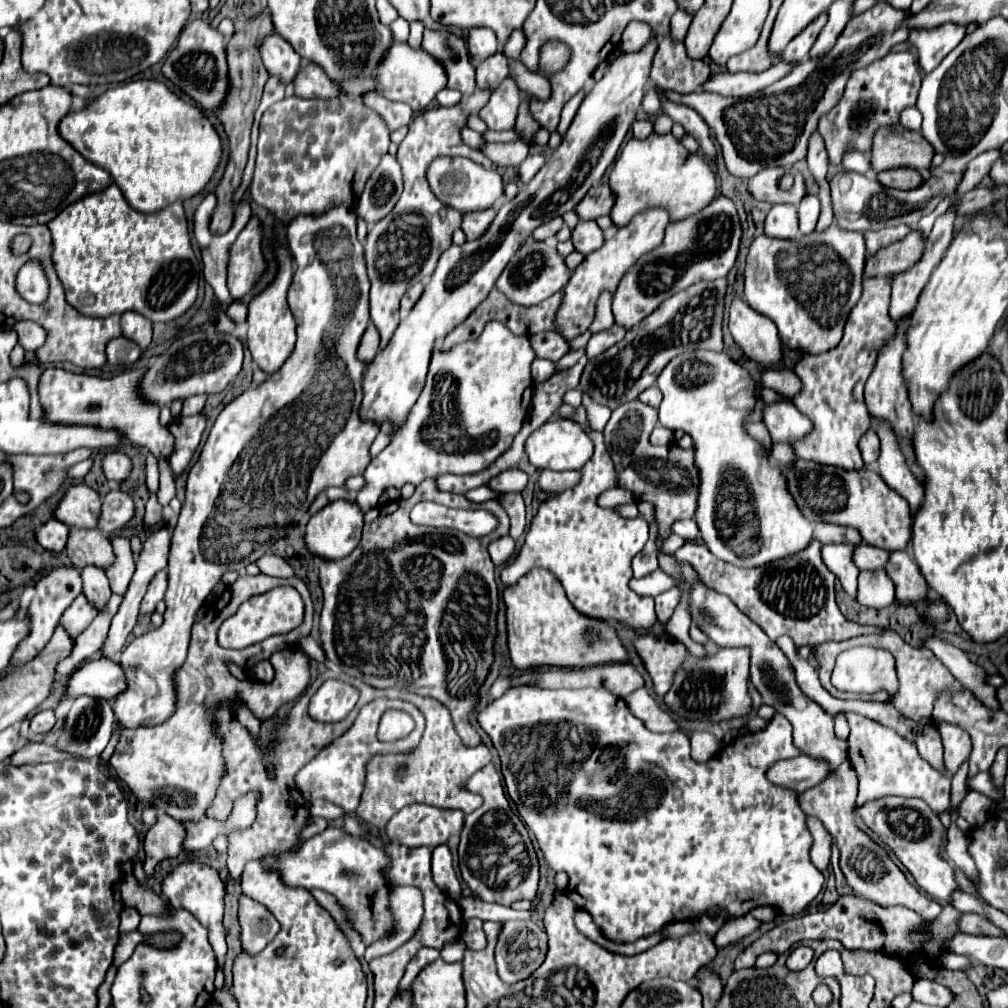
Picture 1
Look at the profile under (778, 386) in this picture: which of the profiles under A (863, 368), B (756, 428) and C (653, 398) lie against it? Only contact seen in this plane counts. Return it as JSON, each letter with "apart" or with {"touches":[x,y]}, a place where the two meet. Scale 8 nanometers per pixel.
{"A":{"touches":[798,380]},"B":"apart","C":"apart"}

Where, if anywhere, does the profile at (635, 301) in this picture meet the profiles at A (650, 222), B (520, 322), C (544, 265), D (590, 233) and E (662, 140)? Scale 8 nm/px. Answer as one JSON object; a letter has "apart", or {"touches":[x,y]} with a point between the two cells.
{"A":{"touches":[642,255]},"B":"apart","C":"apart","D":"apart","E":{"touches":[696,211]}}

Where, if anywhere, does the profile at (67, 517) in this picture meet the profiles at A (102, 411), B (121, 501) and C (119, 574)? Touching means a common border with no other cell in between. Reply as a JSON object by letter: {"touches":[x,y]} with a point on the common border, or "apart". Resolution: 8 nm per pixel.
{"A":"apart","B":{"touches":[98,512]},"C":"apart"}

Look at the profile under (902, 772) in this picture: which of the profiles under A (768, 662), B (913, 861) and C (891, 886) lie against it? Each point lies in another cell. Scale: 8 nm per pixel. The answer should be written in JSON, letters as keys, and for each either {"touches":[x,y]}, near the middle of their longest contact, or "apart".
{"A":{"touches":[847,749]},"B":{"touches":[926,804]},"C":{"touches":[851,764]}}

